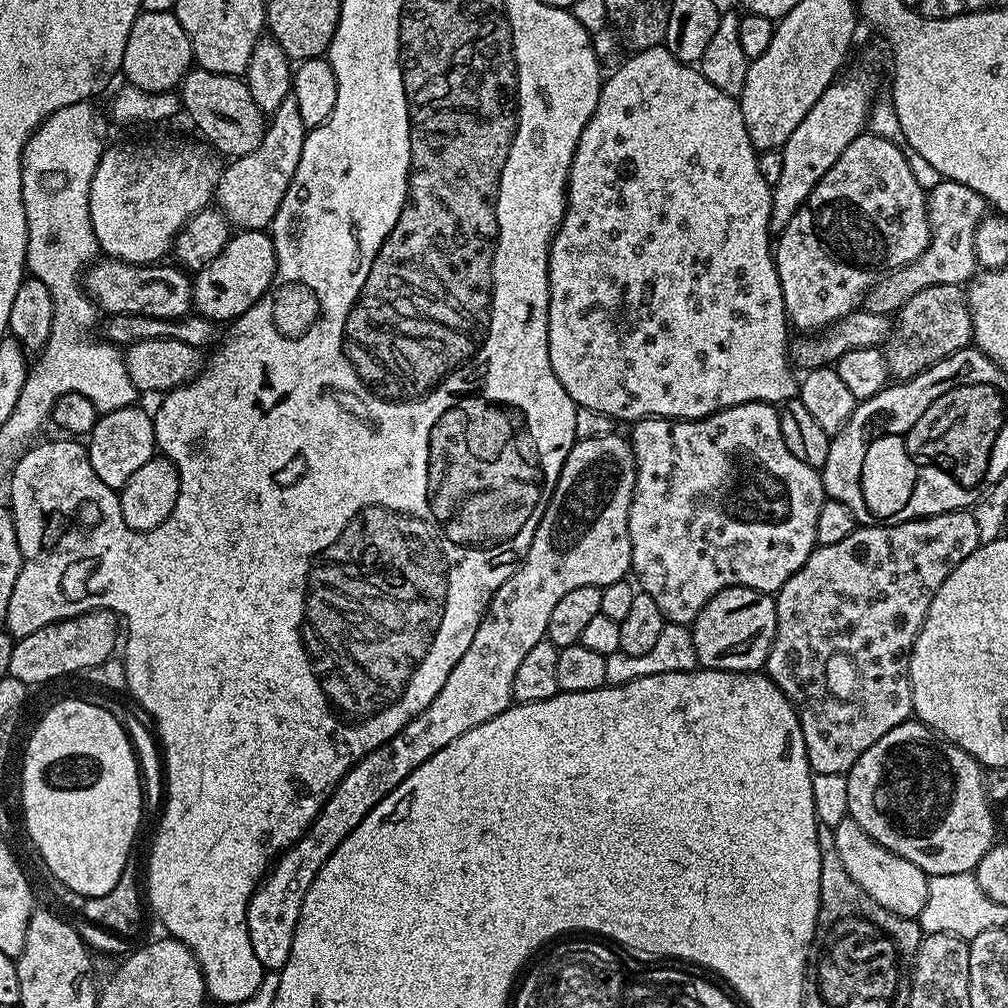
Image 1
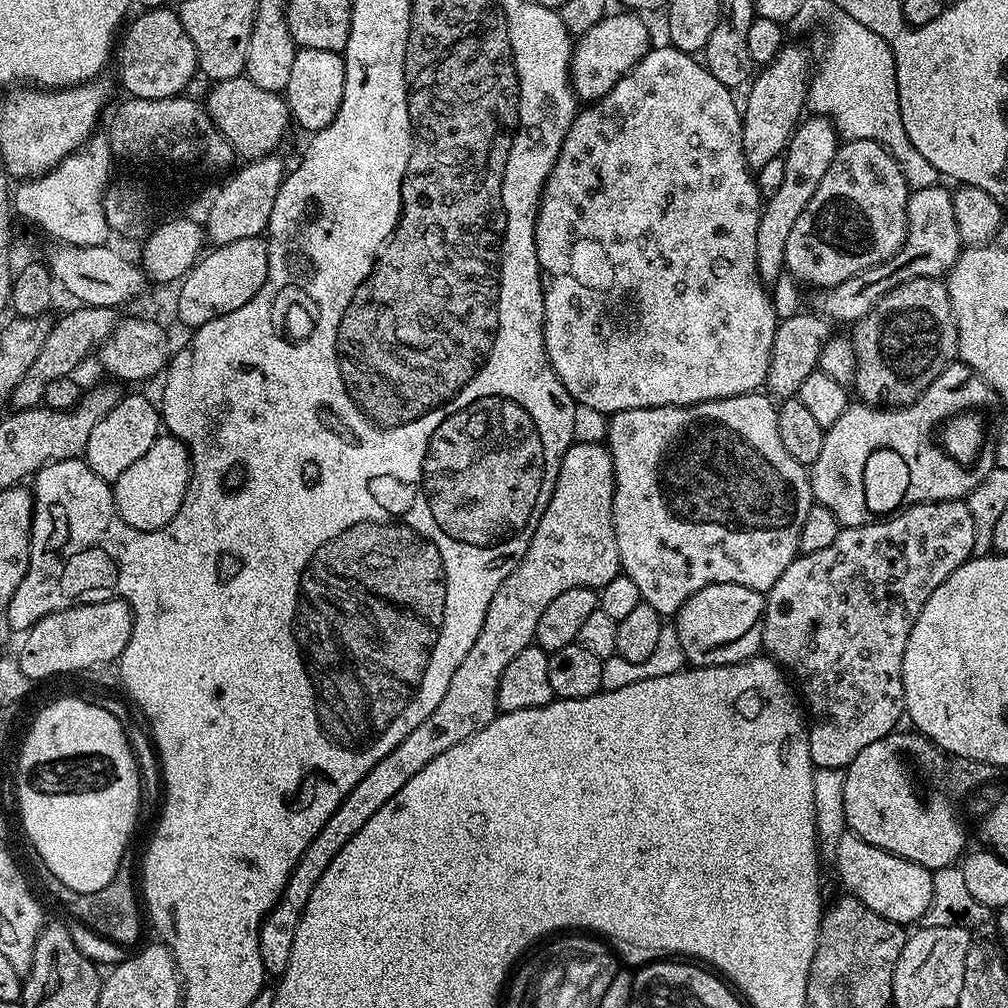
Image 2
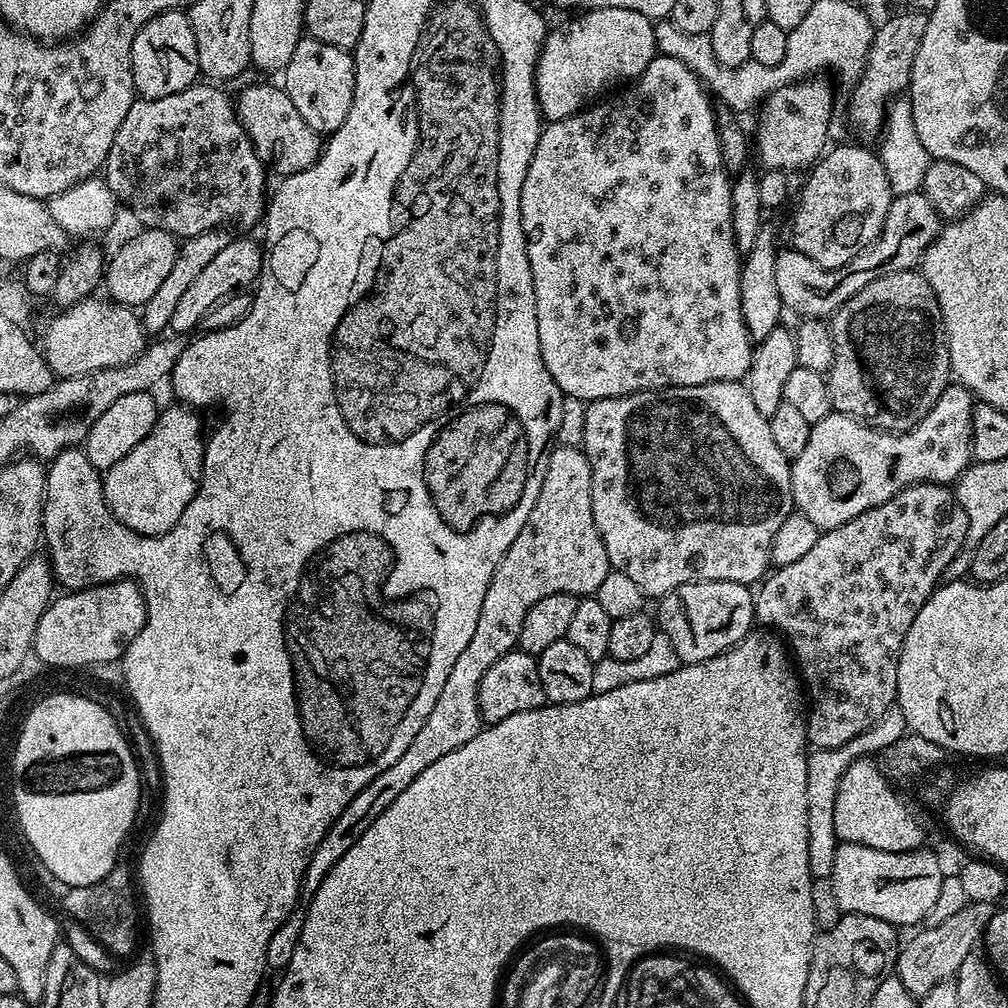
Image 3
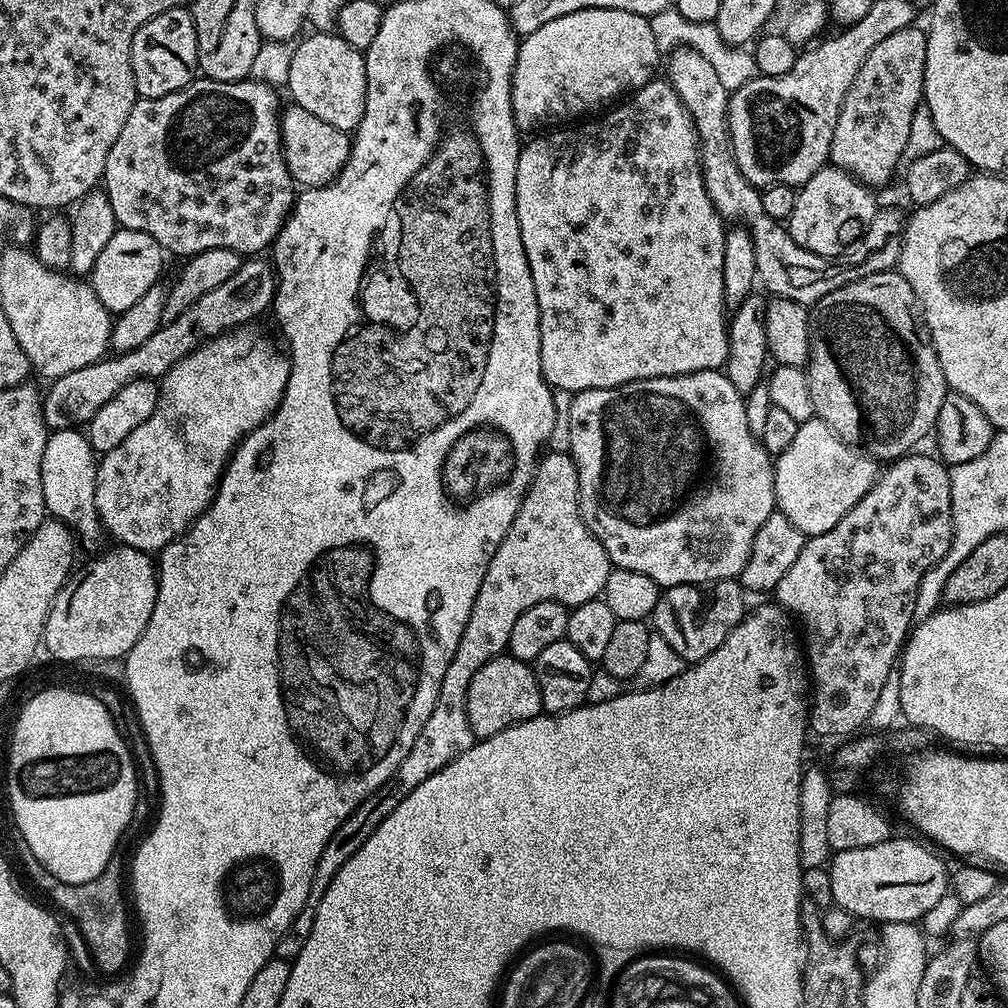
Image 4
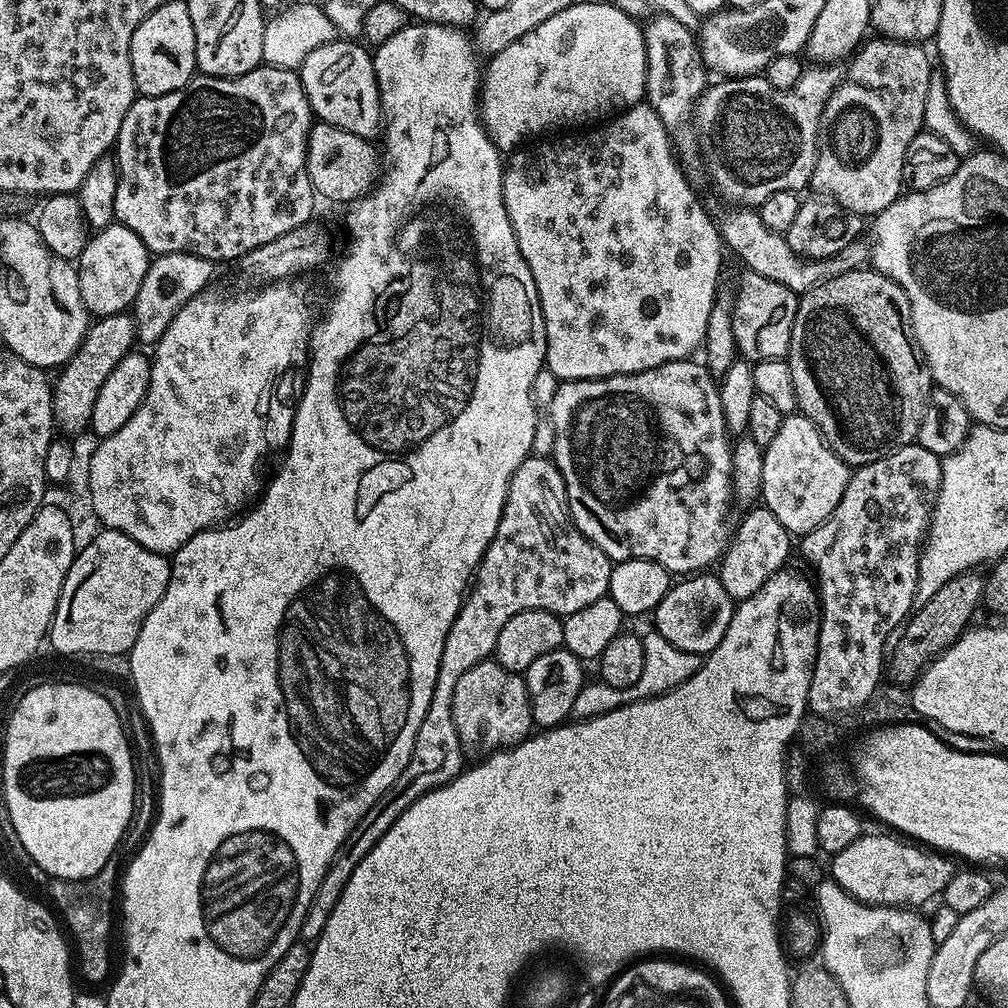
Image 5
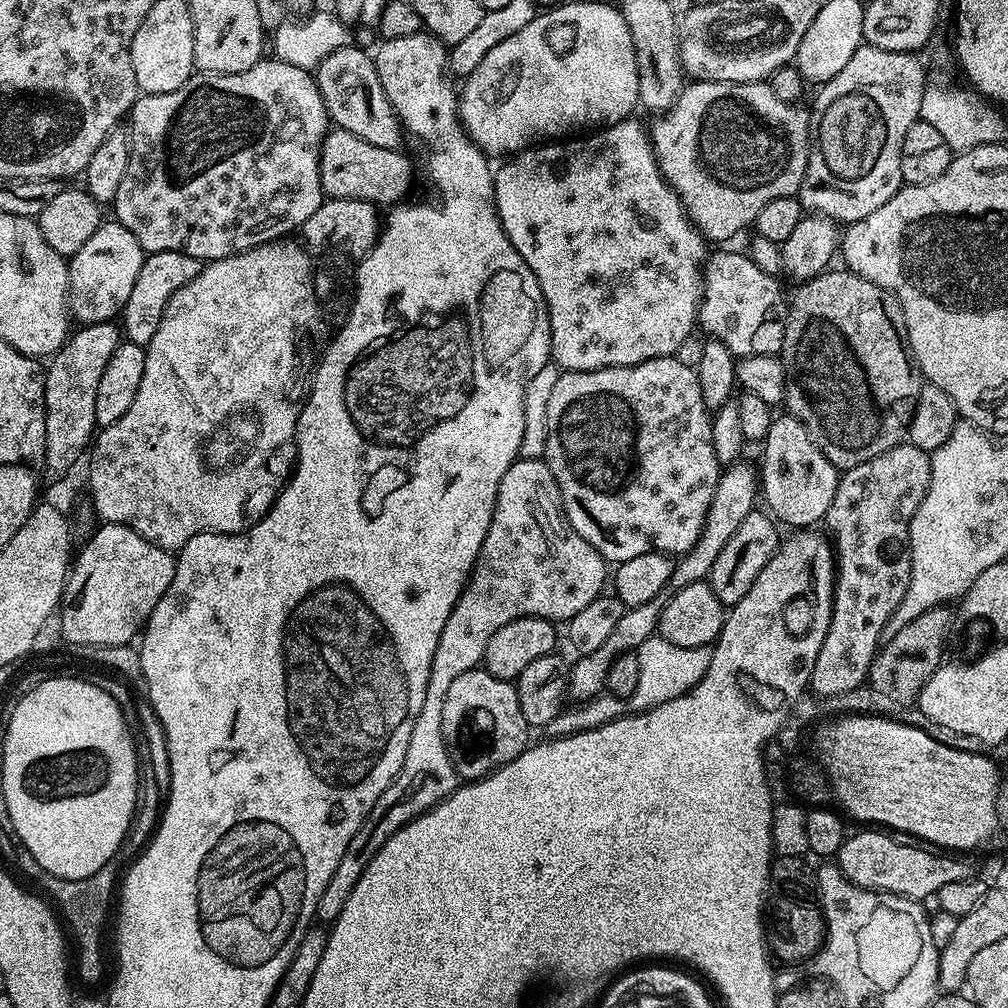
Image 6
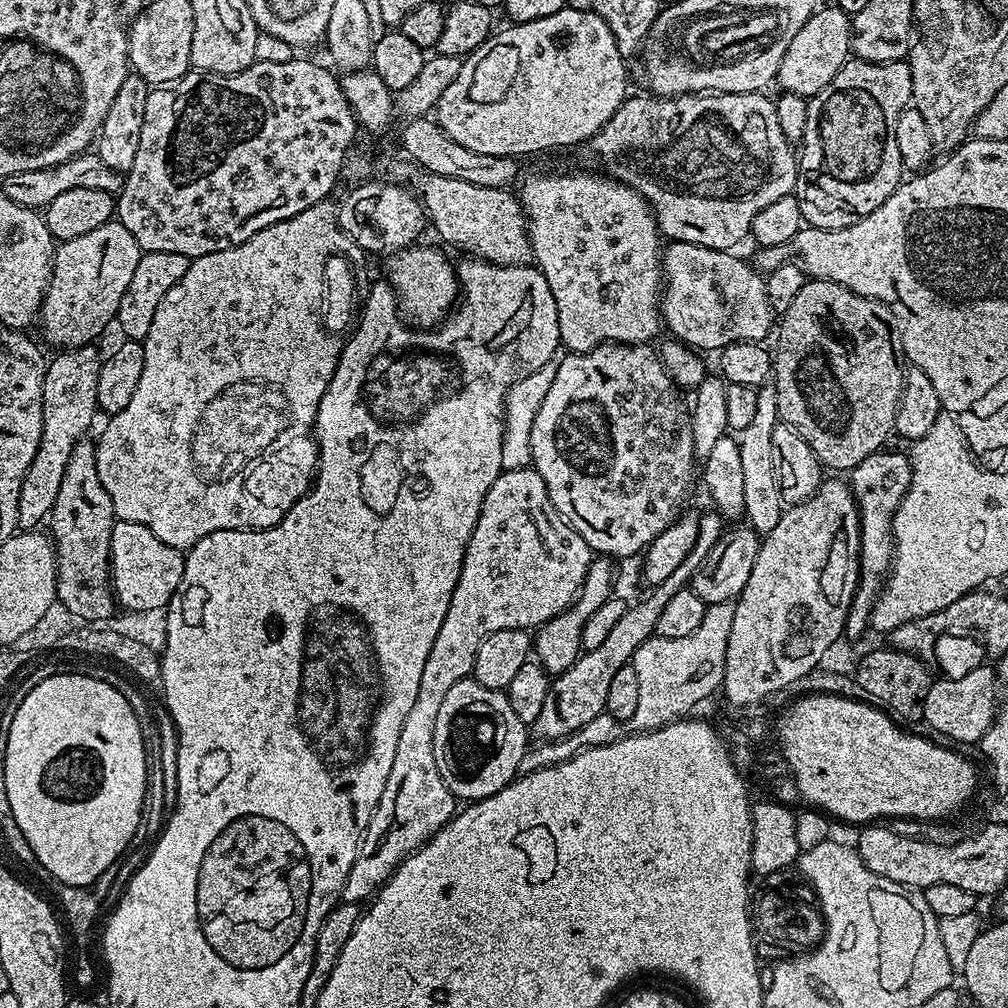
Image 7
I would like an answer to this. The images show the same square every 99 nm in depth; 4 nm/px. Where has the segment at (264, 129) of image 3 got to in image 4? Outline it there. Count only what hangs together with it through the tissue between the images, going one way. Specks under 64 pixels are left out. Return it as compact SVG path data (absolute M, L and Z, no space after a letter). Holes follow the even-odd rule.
M295 102L283 109L280 117L280 141L284 144L284 161L293 181L304 188L321 188L323 184L329 184L340 173L342 166L346 166L352 149L352 136L349 133L338 130L338 126L330 126L330 122L322 122L322 118L310 114L310 110L302 110L302 106Z

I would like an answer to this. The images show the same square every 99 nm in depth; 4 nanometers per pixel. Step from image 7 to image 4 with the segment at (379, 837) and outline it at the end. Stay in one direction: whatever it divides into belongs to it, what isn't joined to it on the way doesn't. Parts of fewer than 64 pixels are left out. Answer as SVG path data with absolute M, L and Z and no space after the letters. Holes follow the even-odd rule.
M551 451L541 455L522 506L506 538L502 538L494 558L490 558L490 566L486 570L486 578L482 578L474 610L470 610L466 630L462 630L462 642L458 642L458 650L454 650L454 658L450 666L446 666L446 678L442 678L432 716L426 718L426 726L422 726L410 754L400 764L395 777L358 805L348 815L346 822L334 830L330 842L326 842L326 850L322 850L322 858L318 858L316 863L310 894L291 928L278 942L276 956L279 959L289 962L295 960L310 934L310 926L314 926L314 914L318 910L318 902L322 902L322 894L326 894L326 886L334 882L334 874L338 874L338 870L342 870L342 866L354 858L362 842L370 838L372 831L392 813L394 806L398 806L406 794L422 786L430 774L438 774L438 770L472 748L474 737L470 718L466 718L466 694L470 690L470 678L474 678L474 674L478 674L486 662L507 649L514 622L518 622L520 615L538 602L553 600L565 606L575 606L597 599L603 593L606 578L613 567L602 542L598 542L598 538L589 532L580 513L578 470L571 455L568 452Z

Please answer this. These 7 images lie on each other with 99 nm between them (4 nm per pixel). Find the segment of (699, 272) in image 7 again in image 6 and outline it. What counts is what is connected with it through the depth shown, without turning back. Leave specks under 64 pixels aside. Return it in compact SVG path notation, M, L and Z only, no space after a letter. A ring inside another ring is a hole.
M716 252L707 257L702 265L702 303L698 317L699 327L708 331L709 337L724 343L733 356L774 356L777 355L786 334L789 301L786 292L780 289L779 279L766 274L752 260L751 255L740 252Z

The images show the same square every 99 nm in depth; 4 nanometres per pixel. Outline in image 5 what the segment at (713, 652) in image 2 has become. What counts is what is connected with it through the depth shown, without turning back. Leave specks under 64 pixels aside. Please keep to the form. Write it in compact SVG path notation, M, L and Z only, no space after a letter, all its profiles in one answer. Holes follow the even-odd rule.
M692 574L680 578L668 589L666 598L658 602L654 613L655 631L666 638L678 650L707 654L722 642L722 634L726 634L726 626L730 626L734 601L726 594L726 586L722 586L719 575ZM712 575L712 576L708 576Z

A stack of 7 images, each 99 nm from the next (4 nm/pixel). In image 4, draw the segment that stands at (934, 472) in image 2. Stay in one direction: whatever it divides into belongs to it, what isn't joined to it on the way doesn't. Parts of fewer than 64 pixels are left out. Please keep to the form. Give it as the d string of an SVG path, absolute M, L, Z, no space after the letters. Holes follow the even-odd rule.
M818 419L807 420L801 424L798 434L794 434L794 442L786 446L774 460L774 494L776 495L776 507L798 530L804 532L805 537L826 534L826 530L834 530L854 506L858 506L860 499L874 486L878 475L878 464L873 457L865 454L859 447L845 444L839 440L826 426L826 422Z

